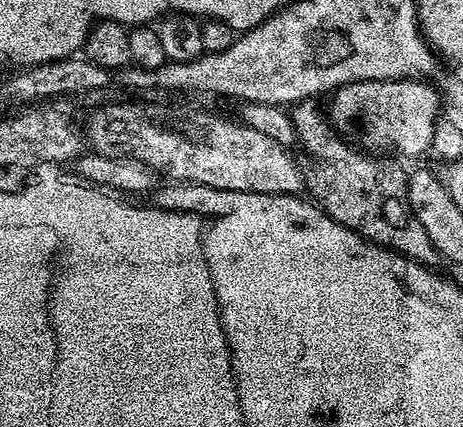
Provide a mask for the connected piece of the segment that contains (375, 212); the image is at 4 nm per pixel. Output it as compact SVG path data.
M303 100L292 110L297 141L308 153L315 156L307 166L304 166L304 186L308 194L310 190L309 197L316 200L317 205L325 210L330 218L336 219L350 230L355 230L360 237L369 238L377 246L387 246L389 250L395 250L398 254L413 259L418 254L436 254L432 240L429 239L420 220L412 216L407 199L402 196L394 198L394 178L402 174L402 166L397 162L399 159L394 156L375 156L347 144L332 129L323 107L321 110L316 103L314 100Z

